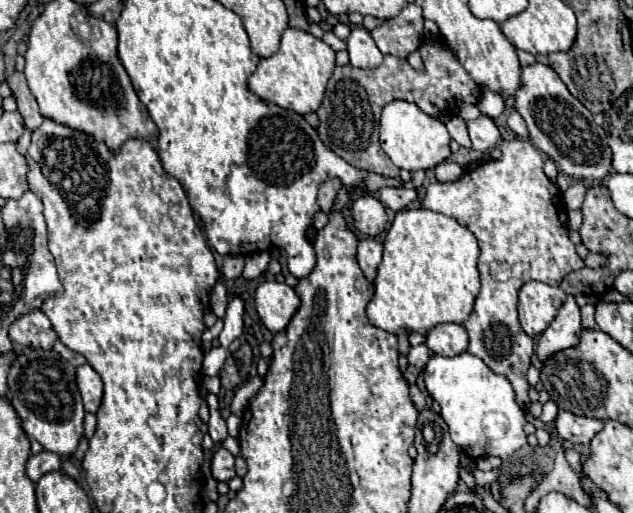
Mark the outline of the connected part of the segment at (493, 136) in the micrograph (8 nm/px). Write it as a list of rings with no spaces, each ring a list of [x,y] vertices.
[[[478,117],[472,121],[466,121],[466,127],[472,141],[472,149],[476,151],[482,151],[482,153],[490,151],[500,141],[498,127],[490,117]]]

